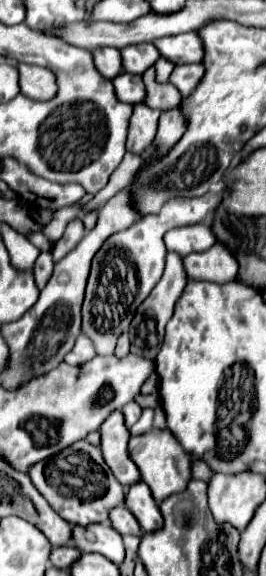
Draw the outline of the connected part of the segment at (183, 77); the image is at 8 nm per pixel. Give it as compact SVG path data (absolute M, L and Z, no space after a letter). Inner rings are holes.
M188 63L188 65L176 65L170 81L182 91L182 95L188 95L196 85L200 85L200 77L204 77L204 65Z

